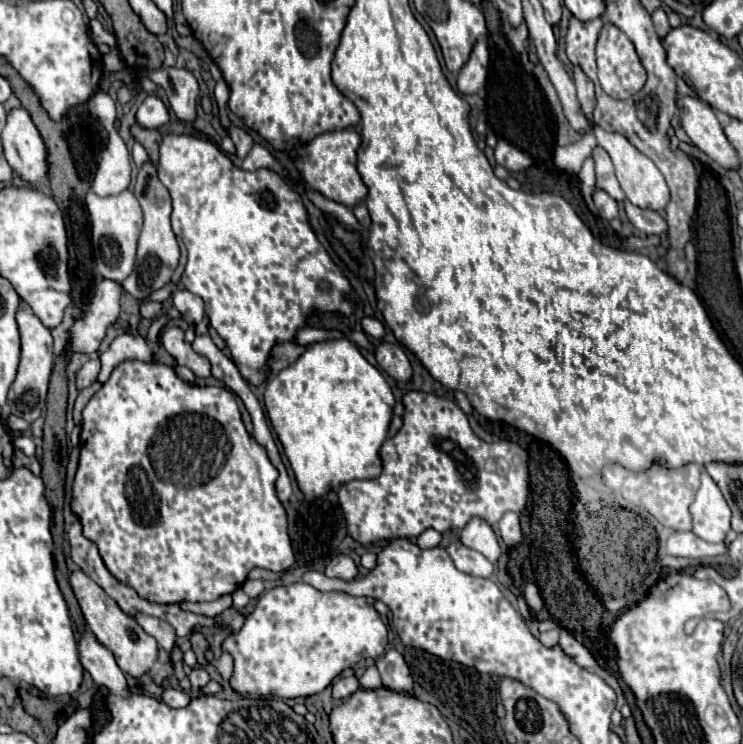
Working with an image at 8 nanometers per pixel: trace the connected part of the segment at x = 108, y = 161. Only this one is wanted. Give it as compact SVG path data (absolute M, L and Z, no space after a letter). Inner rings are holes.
M112 126L110 130L110 144L102 152L98 162L96 176L92 180L92 190L98 196L114 196L128 188L130 184L130 156L124 140Z

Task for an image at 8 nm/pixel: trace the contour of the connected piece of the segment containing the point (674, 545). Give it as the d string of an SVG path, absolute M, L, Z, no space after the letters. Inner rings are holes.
M676 532L666 542L666 552L670 556L684 556L684 558L706 558L718 556L726 552L724 544L710 544L698 538L694 532Z

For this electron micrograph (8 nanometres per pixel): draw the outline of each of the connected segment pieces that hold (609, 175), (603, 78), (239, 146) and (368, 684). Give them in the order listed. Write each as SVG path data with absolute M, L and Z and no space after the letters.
M596 148L592 158L596 162L596 184L602 190L606 190L614 200L622 202L624 200L624 192L622 192L622 188L620 188L620 184L618 184L618 180L614 176L614 168L612 168L612 162L610 162L608 154L604 150Z
M604 26L604 30L600 32L598 44L596 44L596 58L598 58L598 80L600 80L602 90L608 96L616 100L628 100L630 96L634 96L636 92L644 88L648 74L636 54L632 40L616 26Z
M222 110L222 126L228 128L228 134L230 134L232 142L236 144L236 156L238 156L238 160L244 160L248 156L248 152L252 150L252 144L254 144L252 138L250 138L250 134L246 130L240 130L240 128L232 126L228 122L228 116L226 116L224 110Z
M372 664L366 668L366 672L362 674L360 678L360 686L362 688L380 688L382 686L382 680L380 680L380 674L378 674L378 668Z

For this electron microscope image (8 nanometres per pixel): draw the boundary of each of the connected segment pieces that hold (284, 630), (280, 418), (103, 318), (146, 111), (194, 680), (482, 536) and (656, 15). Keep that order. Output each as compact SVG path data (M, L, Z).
M296 582L296 584L290 584L290 586L280 586L280 588L272 588L270 592L262 594L256 608L246 616L242 628L238 632L232 632L224 638L222 642L222 650L228 652L232 658L234 658L234 672L232 672L232 678L230 678L230 688L242 696L258 696L258 698L302 698L302 696L312 696L312 694L318 694L322 692L342 670L350 668L352 664L356 664L358 660L362 658L376 658L380 654L384 654L384 648L388 644L388 630L380 618L380 614L376 612L374 608L374 602L372 598L368 596L350 596L350 594L344 594L344 592L320 592L304 582Z
M348 338L324 340L308 346L302 356L288 368L280 370L274 380L266 384L264 406L272 422L278 440L282 442L284 454L296 474L298 486L304 496L318 498L330 488L338 488L344 482L374 478L380 474L378 450L386 440L386 432L392 418L394 394L386 378L360 354L360 350Z
M104 278L100 286L96 286L96 294L86 310L86 314L72 324L66 354L74 352L94 352L104 334L106 328L118 318L120 312L120 294L122 284L116 280Z
M148 96L140 104L140 108L136 112L136 120L142 128L160 128L162 124L166 124L170 120L170 112L158 96Z
M194 668L188 678L190 678L190 684L192 684L194 690L198 690L198 688L202 688L204 684L210 682L210 676L208 676L208 672L206 672L204 668Z
M472 518L468 522L468 526L464 526L460 540L464 546L484 554L492 564L496 564L500 554L502 554L496 534L492 532L492 528L482 518Z
M656 8L656 10L652 12L652 20L654 20L656 34L658 34L660 38L666 36L666 32L670 30L670 24L668 24L668 16L666 16L666 12L664 12L662 8Z

